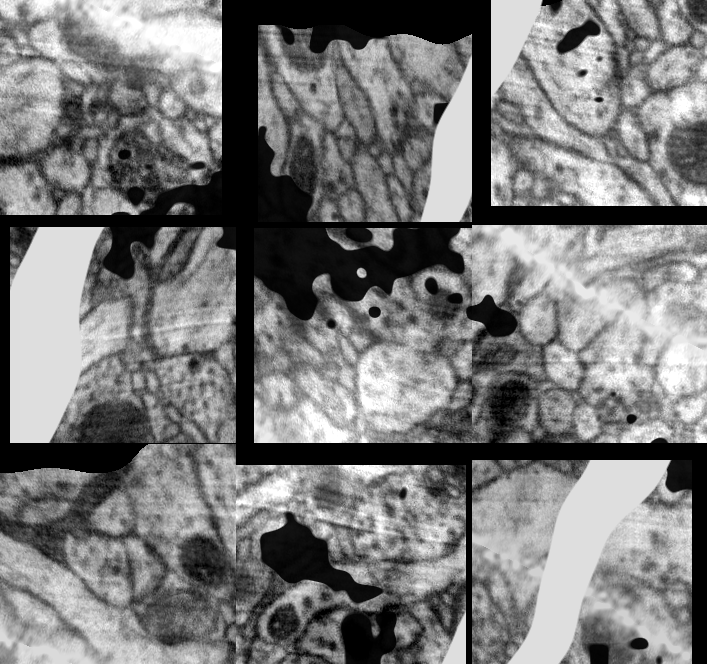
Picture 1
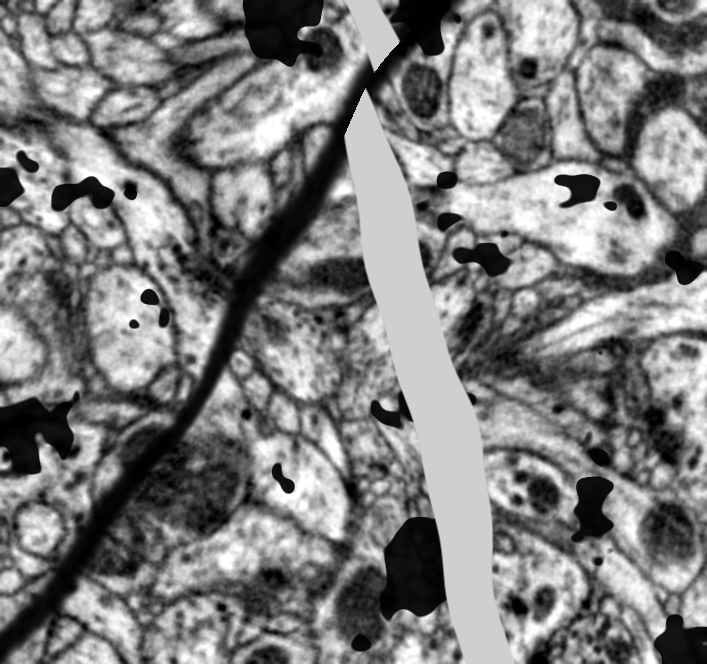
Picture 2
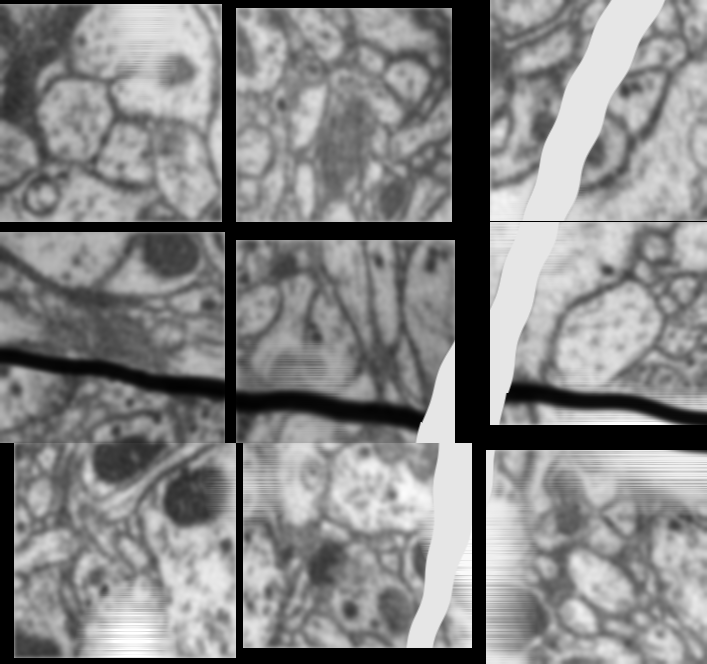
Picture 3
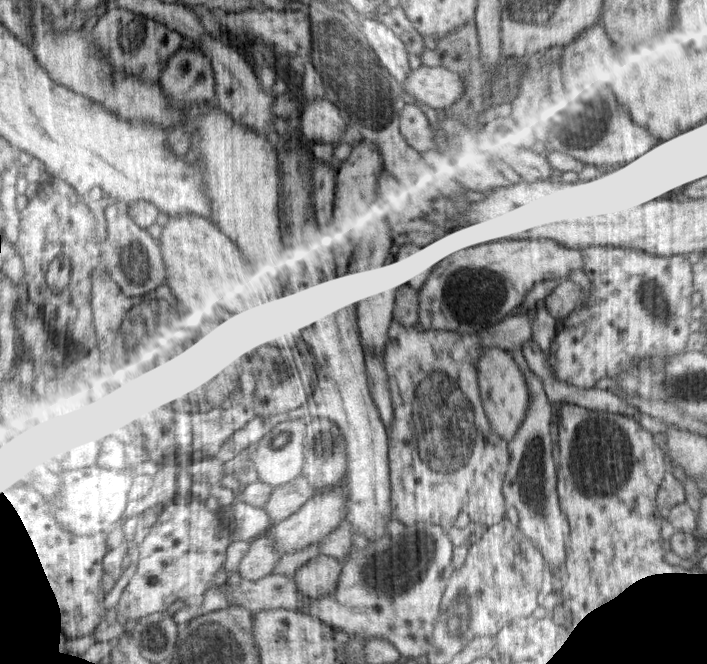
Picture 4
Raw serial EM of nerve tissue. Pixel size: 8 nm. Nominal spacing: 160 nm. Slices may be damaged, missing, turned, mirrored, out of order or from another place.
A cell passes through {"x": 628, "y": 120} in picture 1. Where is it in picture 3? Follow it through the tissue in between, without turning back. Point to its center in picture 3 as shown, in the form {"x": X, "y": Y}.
{"x": 631, "y": 102}

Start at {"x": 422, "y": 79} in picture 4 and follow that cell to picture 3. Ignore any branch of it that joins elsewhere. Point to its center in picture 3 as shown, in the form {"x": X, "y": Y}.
{"x": 250, "y": 153}

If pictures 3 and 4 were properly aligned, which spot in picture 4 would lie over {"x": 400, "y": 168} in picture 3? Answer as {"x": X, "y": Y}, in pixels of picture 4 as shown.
{"x": 291, "y": 89}

